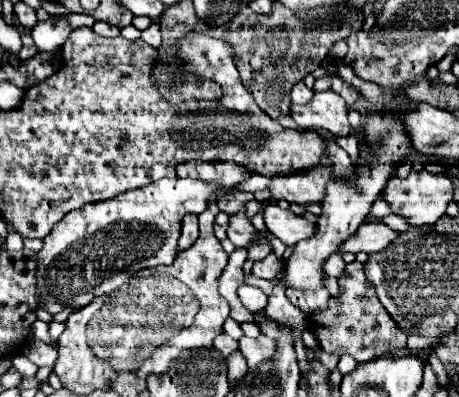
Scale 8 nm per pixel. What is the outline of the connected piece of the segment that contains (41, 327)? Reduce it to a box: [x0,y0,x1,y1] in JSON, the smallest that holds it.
[31,320,57,348]

